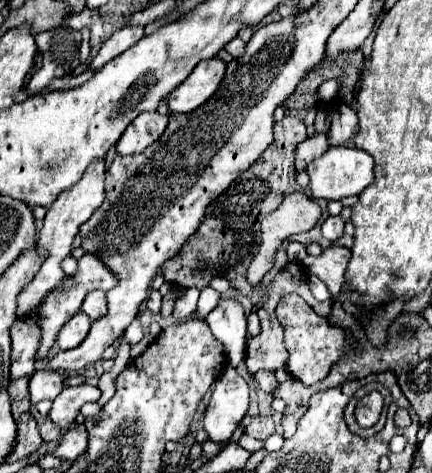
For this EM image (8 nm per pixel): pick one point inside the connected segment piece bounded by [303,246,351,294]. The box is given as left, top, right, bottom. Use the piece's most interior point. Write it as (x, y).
(331, 265)

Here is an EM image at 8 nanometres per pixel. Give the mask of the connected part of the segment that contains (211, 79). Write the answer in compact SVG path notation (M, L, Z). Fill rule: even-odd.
M217 56L211 60L201 60L191 72L191 76L167 96L169 110L171 112L193 112L195 108L205 104L219 88L225 76L225 68L227 64Z

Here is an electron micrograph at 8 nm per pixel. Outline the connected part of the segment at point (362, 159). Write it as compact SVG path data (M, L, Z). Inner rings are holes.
M337 146L337 148L329 148L321 158L311 162L307 166L307 174L311 178L309 188L315 198L341 200L345 196L361 194L365 190L365 186L369 186L373 182L373 158L359 148Z

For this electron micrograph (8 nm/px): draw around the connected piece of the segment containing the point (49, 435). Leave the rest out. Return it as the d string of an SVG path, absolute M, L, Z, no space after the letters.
M31 406L31 416L37 420L37 428L39 428L39 432L41 432L41 438L45 440L45 442L53 442L53 440L59 440L59 436L61 436L61 430L49 420L49 418L43 418L39 412L37 412L37 408L35 406Z

